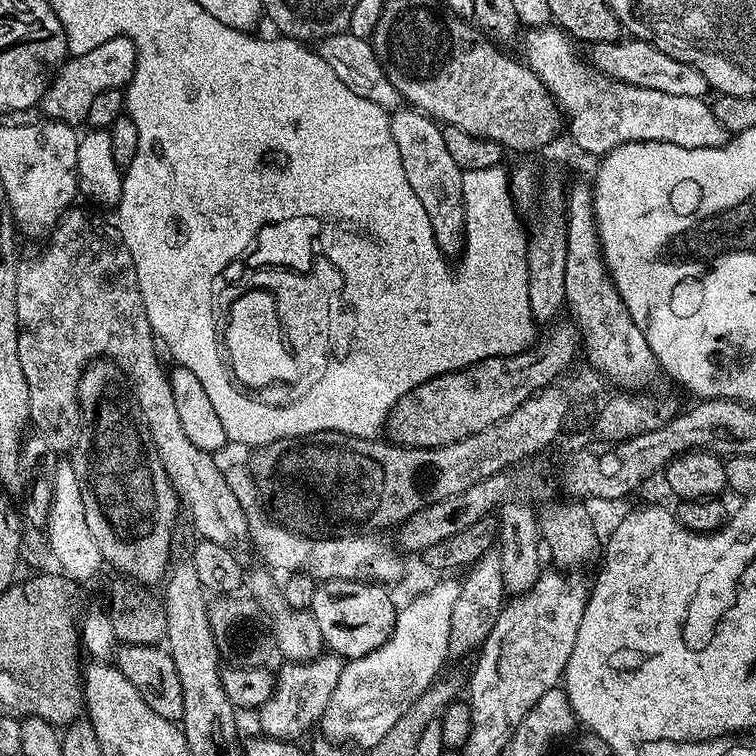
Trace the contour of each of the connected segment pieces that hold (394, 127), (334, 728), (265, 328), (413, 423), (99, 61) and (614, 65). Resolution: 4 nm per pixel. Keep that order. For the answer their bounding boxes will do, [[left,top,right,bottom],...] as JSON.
[[388,106,464,257],[318,579,460,750],[218,286,294,404],[386,320,582,448],[42,36,136,126],[586,38,709,98]]

